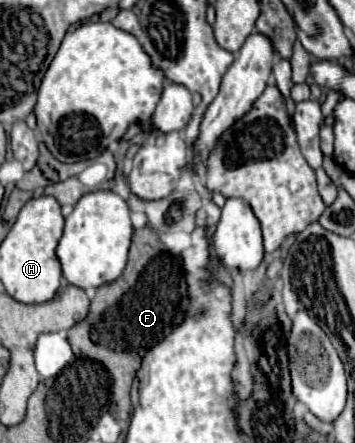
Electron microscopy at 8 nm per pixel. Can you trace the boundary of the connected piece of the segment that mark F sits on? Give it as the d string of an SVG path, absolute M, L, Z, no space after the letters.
M152 226L138 228L132 236L128 264L122 276L112 284L100 286L92 298L88 316L68 330L72 350L102 362L114 378L112 402L118 408L116 416L120 420L128 420L130 416L130 388L142 364L142 356L184 320L188 306L186 290L182 258L166 250L160 234Z

